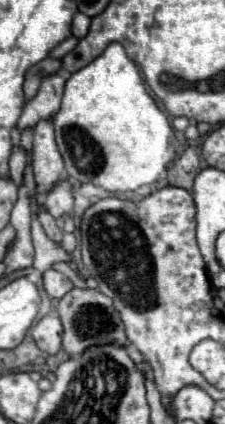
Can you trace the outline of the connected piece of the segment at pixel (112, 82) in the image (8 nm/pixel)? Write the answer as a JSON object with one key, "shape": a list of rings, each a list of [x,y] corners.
{"shape":[[[112,42],[98,58],[70,74],[64,86],[62,106],[54,116],[56,144],[68,176],[90,182],[108,192],[128,192],[152,184],[174,160],[172,126],[166,114],[146,92],[136,64],[118,42]]]}

